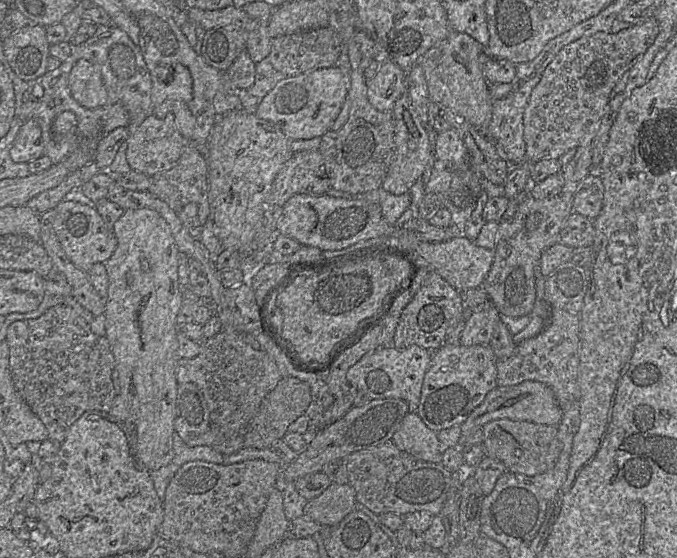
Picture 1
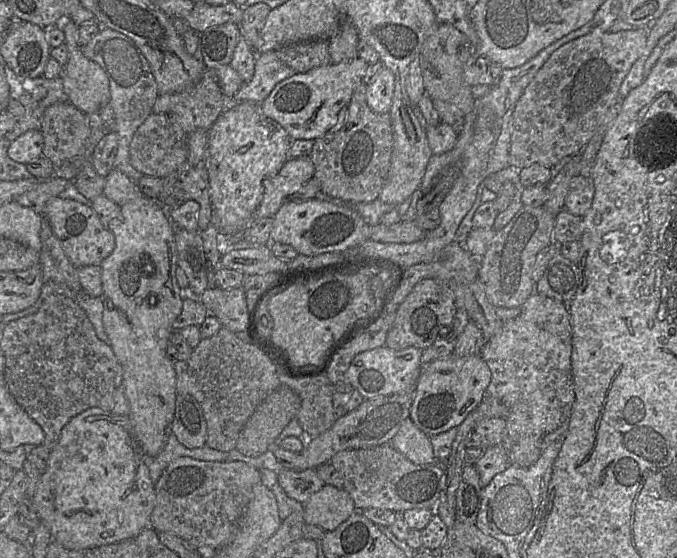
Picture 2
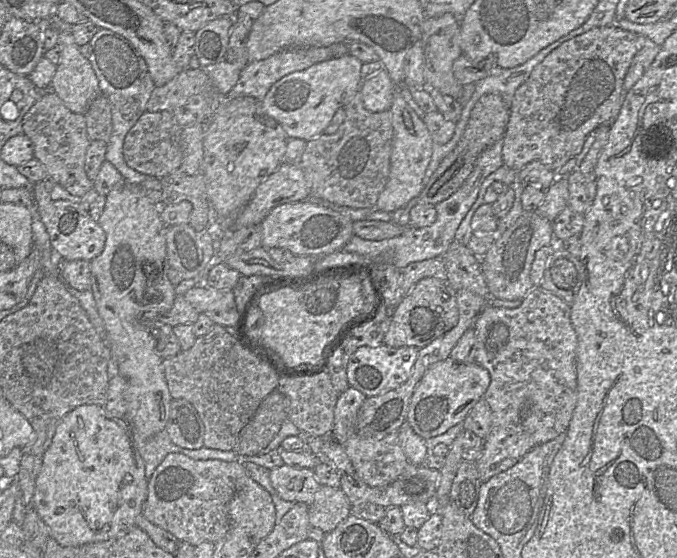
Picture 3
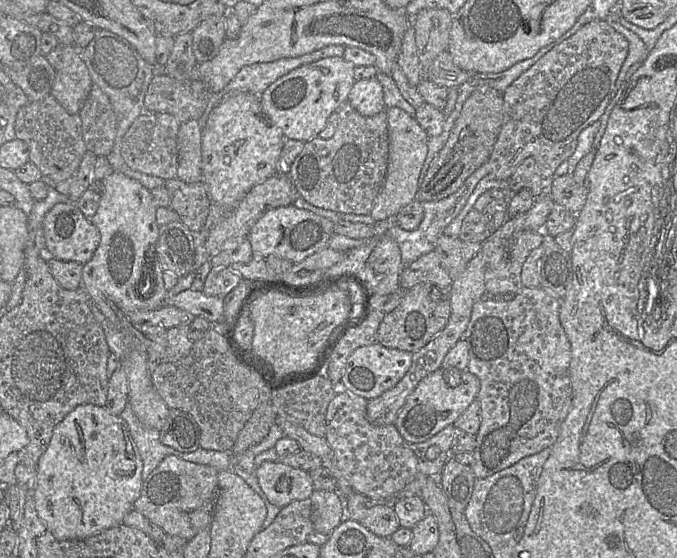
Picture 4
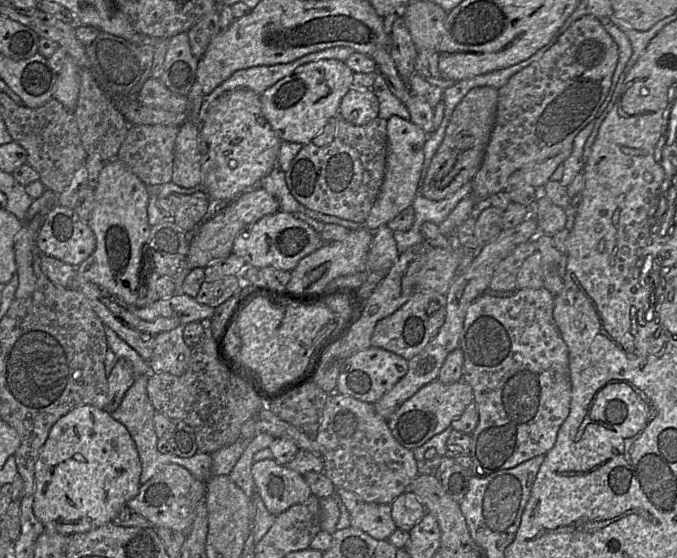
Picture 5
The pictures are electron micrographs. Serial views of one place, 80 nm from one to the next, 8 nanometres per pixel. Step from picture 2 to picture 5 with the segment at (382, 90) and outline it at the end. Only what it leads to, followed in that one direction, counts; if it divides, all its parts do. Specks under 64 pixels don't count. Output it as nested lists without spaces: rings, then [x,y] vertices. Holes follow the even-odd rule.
[[[351,88],[342,98],[338,116],[361,126],[378,117],[379,101],[372,89]]]

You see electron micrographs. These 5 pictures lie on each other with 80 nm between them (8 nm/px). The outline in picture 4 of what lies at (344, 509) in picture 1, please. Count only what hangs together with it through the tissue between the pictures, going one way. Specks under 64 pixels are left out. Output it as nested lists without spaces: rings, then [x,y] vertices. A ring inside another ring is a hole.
[[[315,490],[310,496],[312,503],[311,520],[314,530],[330,535],[341,523],[342,503],[337,491]]]

